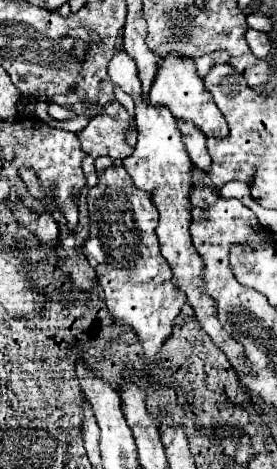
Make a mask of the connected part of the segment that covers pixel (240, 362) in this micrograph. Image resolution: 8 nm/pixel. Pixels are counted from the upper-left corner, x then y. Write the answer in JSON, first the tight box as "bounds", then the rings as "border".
{"bounds":[107,49,253,399],"border":[[[123,49],[113,55],[113,61],[109,61],[107,73],[113,79],[113,83],[119,85],[125,93],[129,93],[133,97],[133,101],[135,101],[137,145],[135,145],[135,151],[129,157],[123,159],[123,167],[133,177],[133,183],[153,197],[153,205],[159,211],[159,225],[157,225],[155,233],[159,237],[161,255],[167,259],[167,263],[171,265],[171,271],[173,271],[171,283],[185,293],[187,303],[193,307],[195,317],[197,317],[201,329],[227,355],[229,363],[233,365],[233,369],[235,369],[235,373],[239,377],[239,385],[241,385],[243,393],[251,399],[251,393],[249,393],[247,385],[241,381],[241,377],[253,375],[253,371],[245,363],[243,347],[237,341],[233,341],[225,333],[225,329],[221,329],[221,323],[217,321],[215,301],[209,295],[205,295],[205,291],[201,289],[201,267],[203,267],[203,261],[201,261],[197,249],[193,247],[191,233],[189,233],[189,225],[191,225],[191,201],[189,199],[191,199],[191,189],[193,189],[193,179],[191,179],[193,163],[189,161],[189,155],[185,151],[185,145],[183,145],[183,139],[181,139],[181,131],[177,127],[177,119],[165,107],[151,107],[143,99],[141,83],[139,83],[137,69],[135,69],[135,61]]]}

